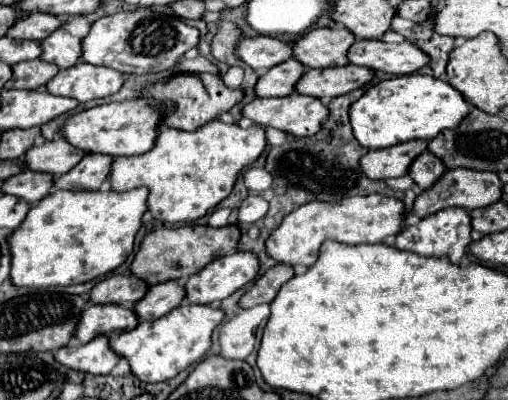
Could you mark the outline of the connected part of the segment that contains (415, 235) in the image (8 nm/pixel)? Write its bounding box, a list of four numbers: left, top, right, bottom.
[396,207,472,263]

